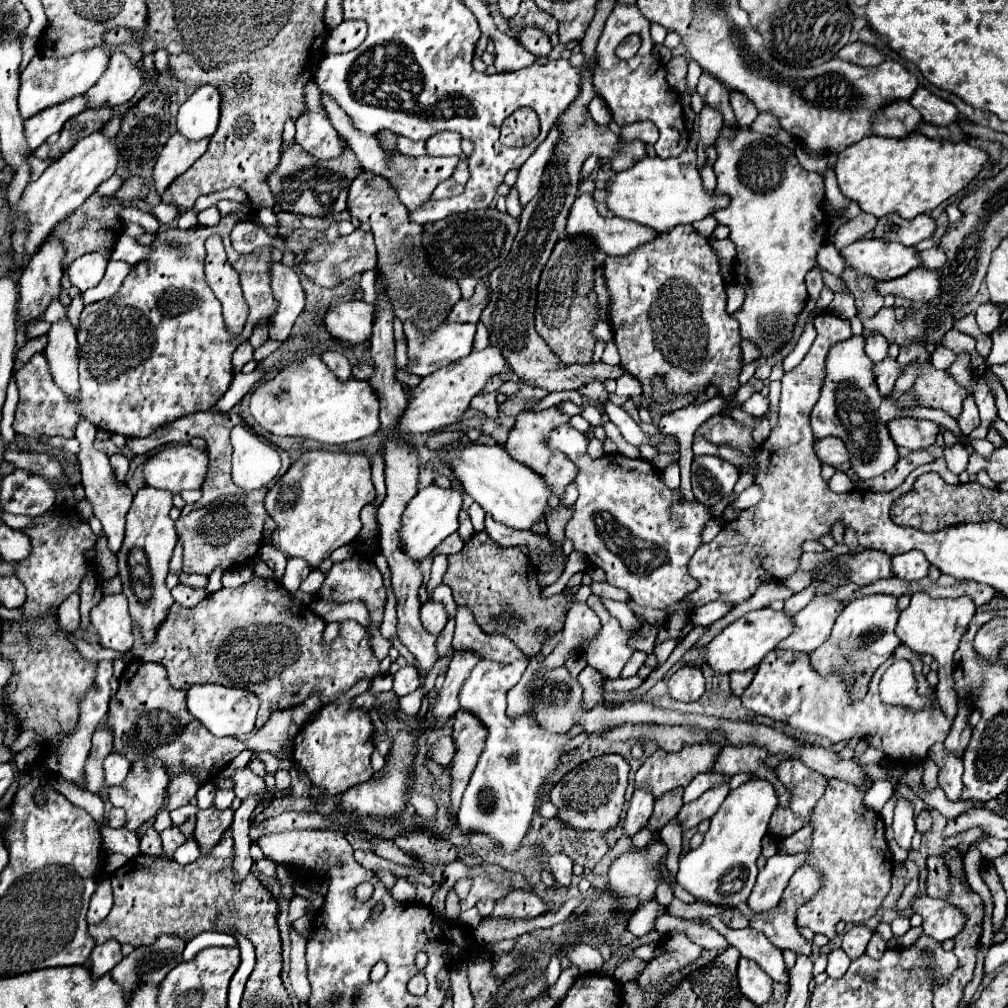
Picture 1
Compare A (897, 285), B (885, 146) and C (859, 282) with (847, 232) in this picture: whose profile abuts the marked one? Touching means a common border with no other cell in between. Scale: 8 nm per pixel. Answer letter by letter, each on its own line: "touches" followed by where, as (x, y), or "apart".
A: apart
B: touches (870, 214)
C: apart

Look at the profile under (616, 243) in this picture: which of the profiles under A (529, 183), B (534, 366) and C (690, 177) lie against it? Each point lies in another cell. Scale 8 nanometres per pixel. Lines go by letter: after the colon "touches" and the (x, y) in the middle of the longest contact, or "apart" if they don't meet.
A: apart
B: touches (567, 216)
C: touches (637, 223)

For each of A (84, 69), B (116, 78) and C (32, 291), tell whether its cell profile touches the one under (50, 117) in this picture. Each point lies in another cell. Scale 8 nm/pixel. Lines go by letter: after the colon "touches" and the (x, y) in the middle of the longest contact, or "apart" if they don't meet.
A: touches (54, 105)
B: touches (85, 101)
C: apart

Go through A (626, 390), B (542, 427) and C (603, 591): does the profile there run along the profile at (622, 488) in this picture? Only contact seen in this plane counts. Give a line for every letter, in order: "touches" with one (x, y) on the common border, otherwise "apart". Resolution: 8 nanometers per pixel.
A: apart
B: touches (561, 451)
C: touches (619, 588)

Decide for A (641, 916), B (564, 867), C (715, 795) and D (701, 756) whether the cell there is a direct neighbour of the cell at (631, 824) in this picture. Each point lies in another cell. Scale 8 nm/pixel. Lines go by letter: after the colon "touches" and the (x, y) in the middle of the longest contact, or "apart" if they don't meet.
A: apart
B: apart
C: apart
D: touches (648, 788)

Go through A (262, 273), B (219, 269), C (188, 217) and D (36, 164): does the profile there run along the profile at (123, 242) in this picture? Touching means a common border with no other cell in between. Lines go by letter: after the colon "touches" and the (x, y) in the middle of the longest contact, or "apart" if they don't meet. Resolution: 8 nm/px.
A: touches (142, 259)
B: apart
C: apart
D: apart

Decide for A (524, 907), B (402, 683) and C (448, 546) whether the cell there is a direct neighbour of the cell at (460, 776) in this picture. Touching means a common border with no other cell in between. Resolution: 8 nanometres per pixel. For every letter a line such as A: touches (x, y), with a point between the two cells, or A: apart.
A: apart
B: apart
C: apart

